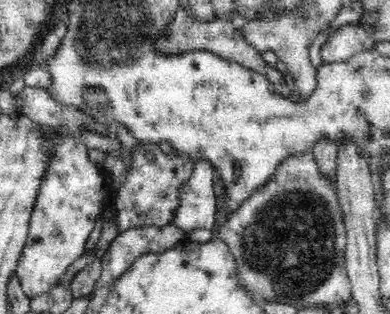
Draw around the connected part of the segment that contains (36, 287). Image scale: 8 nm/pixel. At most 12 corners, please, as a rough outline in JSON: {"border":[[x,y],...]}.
{"border":[[53,134],[16,269],[29,298],[84,254],[113,189]]}

